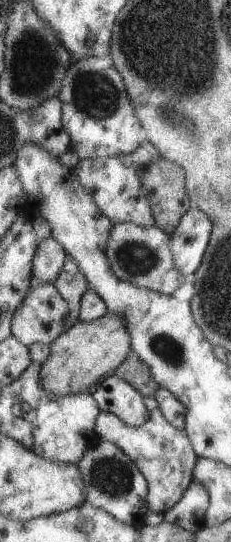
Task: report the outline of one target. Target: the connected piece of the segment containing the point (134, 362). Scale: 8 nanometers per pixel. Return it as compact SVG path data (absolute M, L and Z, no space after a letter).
M131 351L126 359L115 369L114 373L135 387L143 397L155 397L155 391L160 389L154 381L148 364Z

